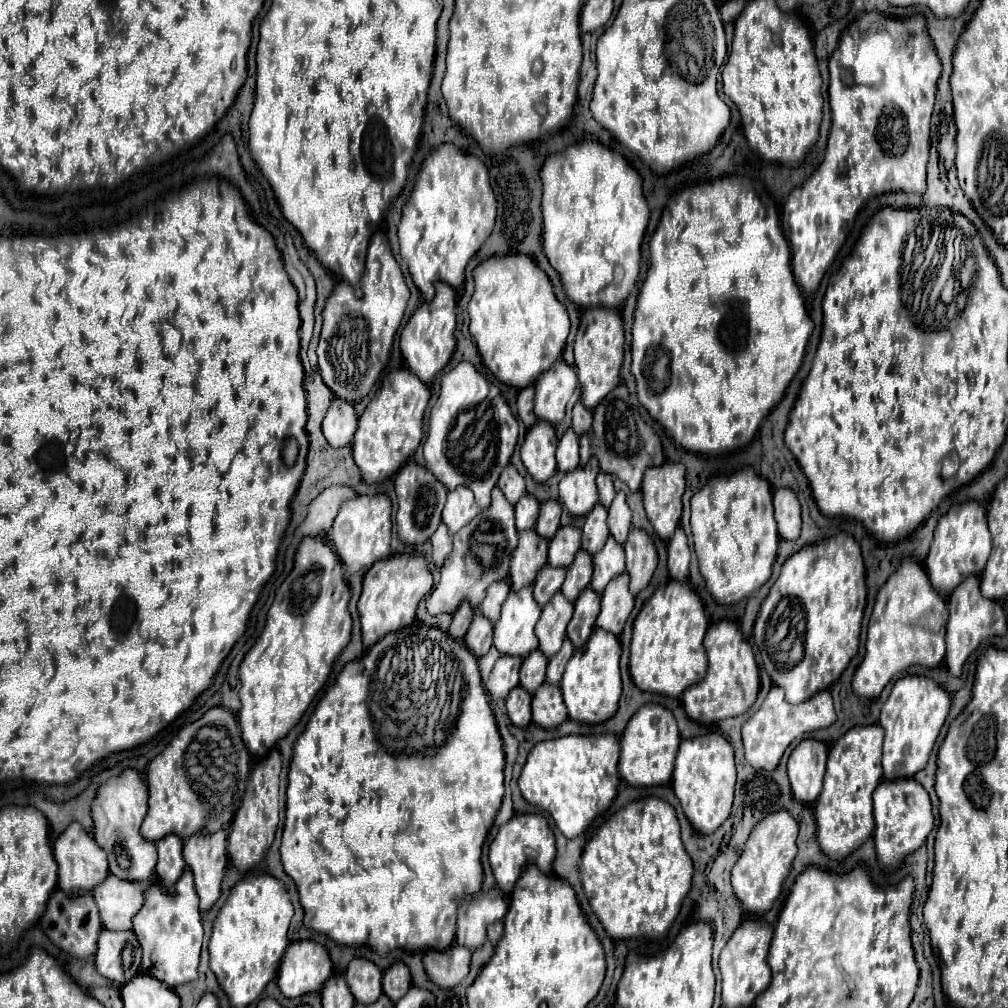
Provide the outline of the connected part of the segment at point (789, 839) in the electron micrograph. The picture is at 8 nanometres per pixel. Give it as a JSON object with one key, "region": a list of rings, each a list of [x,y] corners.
{"region":[[[777,811],[777,813],[767,815],[767,819],[759,821],[755,831],[747,839],[743,853],[731,871],[733,891],[735,891],[737,899],[741,901],[741,907],[747,913],[763,915],[773,907],[773,903],[779,897],[781,887],[793,867],[793,859],[797,853],[797,845],[795,845],[797,831],[799,831],[799,827],[797,827],[795,819],[787,811]]]}

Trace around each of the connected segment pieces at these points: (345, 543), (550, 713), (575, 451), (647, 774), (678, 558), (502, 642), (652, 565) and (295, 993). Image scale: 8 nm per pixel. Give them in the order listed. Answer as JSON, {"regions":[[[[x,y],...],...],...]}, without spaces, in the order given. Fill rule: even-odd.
{"regions":[[[[365,495],[341,503],[339,513],[331,525],[329,543],[345,565],[347,579],[361,569],[369,569],[375,561],[387,559],[391,555],[391,527],[391,501],[387,495]]],[[[543,683],[533,695],[533,723],[543,729],[555,729],[567,719],[561,689],[557,685]]],[[[567,431],[559,439],[559,447],[557,447],[557,467],[563,473],[573,471],[573,469],[579,467],[579,437],[575,435],[575,431]]],[[[645,705],[641,707],[621,737],[621,759],[619,773],[623,781],[631,787],[651,787],[651,785],[667,785],[673,775],[673,761],[679,751],[679,731],[675,717],[669,709],[661,705]]],[[[677,527],[675,535],[667,543],[667,553],[669,553],[669,577],[673,581],[687,581],[689,577],[689,563],[691,563],[691,551],[687,545],[687,537],[681,527]]],[[[523,587],[511,591],[499,621],[493,631],[493,645],[501,655],[517,655],[525,659],[537,649],[537,637],[533,633],[535,623],[541,617],[541,607],[533,599],[533,589]]],[[[633,527],[625,543],[625,553],[627,553],[629,587],[631,587],[631,593],[637,595],[649,585],[657,569],[657,549],[651,537],[643,529]]],[[[295,941],[287,947],[277,983],[285,997],[301,997],[323,989],[333,965],[327,949],[315,941]]]]}

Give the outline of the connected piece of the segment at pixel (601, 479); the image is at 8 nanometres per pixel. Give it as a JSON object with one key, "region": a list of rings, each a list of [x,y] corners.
{"region":[[[599,473],[597,475],[597,491],[599,491],[599,501],[605,507],[609,507],[613,503],[613,497],[615,497],[611,475],[607,475],[607,473]]]}

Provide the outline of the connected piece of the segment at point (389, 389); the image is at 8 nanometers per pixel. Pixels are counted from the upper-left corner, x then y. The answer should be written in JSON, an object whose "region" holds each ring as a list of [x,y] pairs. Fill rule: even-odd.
{"region":[[[405,367],[385,377],[385,387],[373,397],[359,417],[359,429],[353,441],[353,459],[365,483],[381,483],[393,477],[415,455],[423,439],[423,413],[429,403],[429,389]]]}

